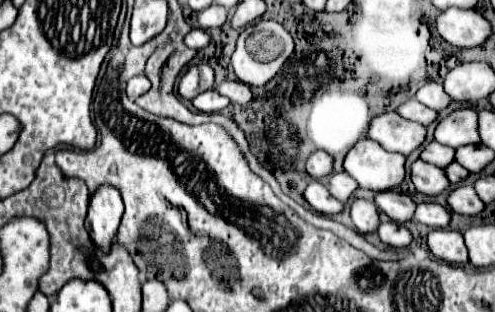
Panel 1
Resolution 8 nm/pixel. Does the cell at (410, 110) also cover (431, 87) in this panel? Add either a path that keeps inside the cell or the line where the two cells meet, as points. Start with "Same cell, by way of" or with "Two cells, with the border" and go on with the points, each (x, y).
Two cells, with the border (415, 98), (424, 106), (438, 112)

